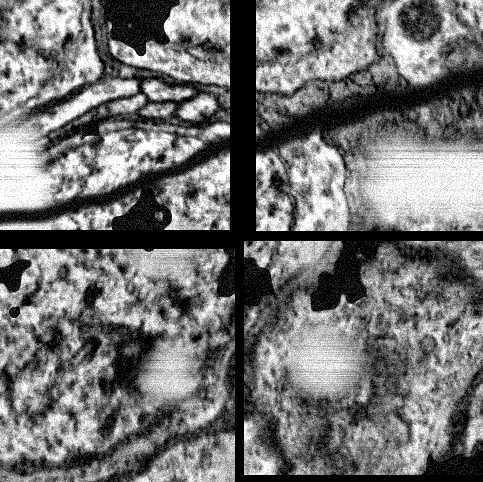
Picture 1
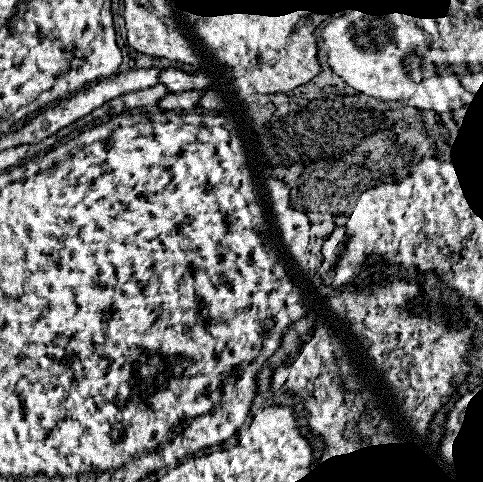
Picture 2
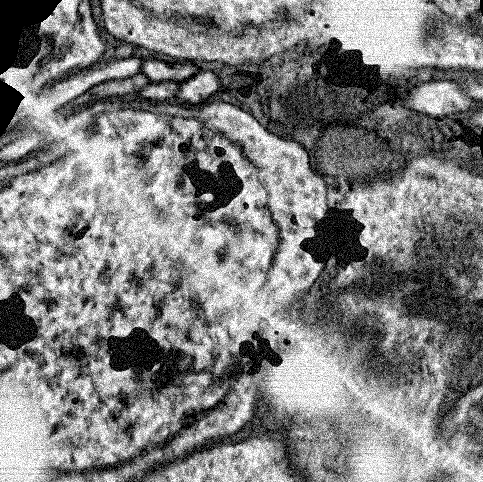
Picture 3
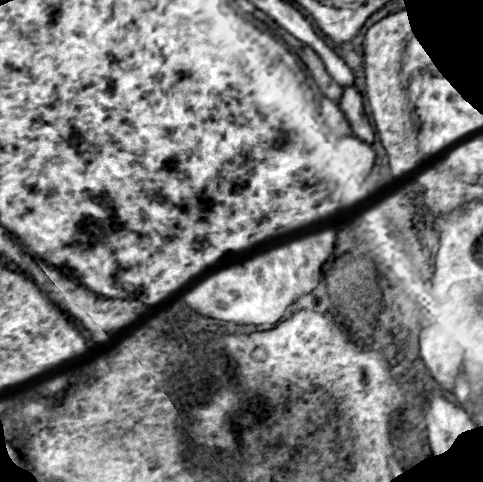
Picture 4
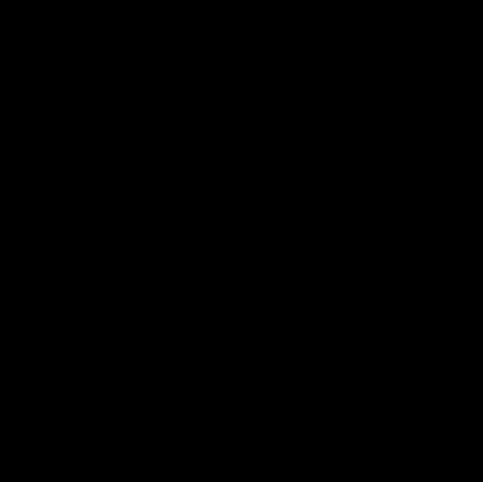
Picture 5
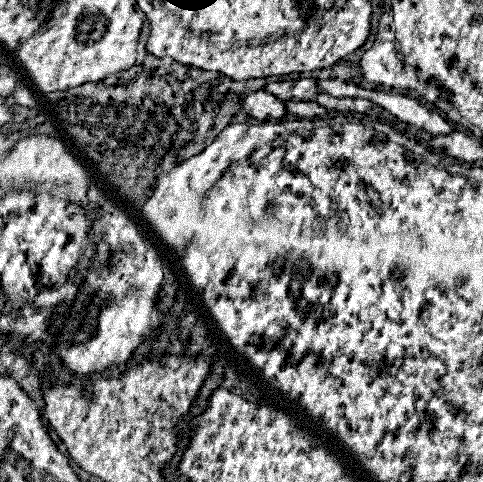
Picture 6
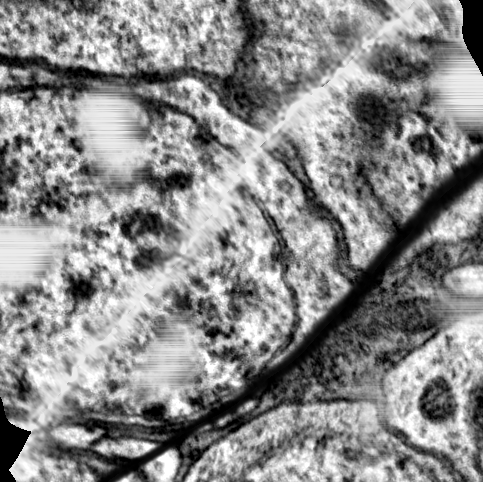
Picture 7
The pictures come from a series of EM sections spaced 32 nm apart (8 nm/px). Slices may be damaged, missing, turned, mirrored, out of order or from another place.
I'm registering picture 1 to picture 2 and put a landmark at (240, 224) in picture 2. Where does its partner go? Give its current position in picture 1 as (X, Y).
(205, 194)

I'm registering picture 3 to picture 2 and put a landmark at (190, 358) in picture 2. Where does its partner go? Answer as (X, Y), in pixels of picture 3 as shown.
(191, 357)

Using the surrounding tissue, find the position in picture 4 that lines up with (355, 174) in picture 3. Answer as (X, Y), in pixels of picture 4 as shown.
(336, 313)

